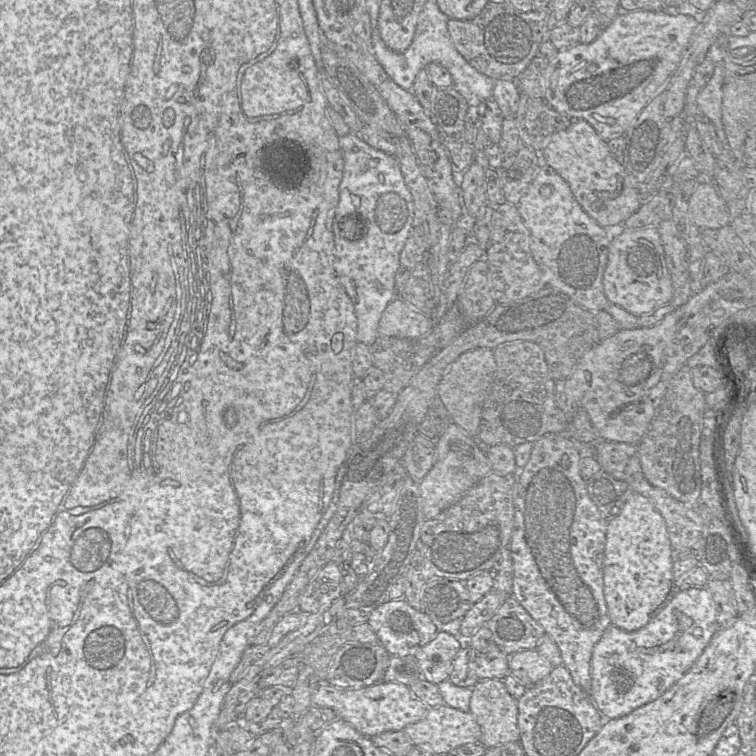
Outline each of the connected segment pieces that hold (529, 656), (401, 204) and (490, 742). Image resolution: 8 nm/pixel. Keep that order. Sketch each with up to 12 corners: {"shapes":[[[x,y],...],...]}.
{"shapes":[[[536,650],[508,658],[509,674],[526,688],[554,668]],[[354,133],[332,217],[358,341],[379,337],[414,203],[394,156]],[[479,681],[469,713],[486,749],[519,742],[517,700]]]}

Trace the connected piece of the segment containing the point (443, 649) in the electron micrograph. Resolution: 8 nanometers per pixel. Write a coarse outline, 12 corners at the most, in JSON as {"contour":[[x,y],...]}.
{"contour":[[439,631],[414,657],[424,680],[448,680],[463,644]]}

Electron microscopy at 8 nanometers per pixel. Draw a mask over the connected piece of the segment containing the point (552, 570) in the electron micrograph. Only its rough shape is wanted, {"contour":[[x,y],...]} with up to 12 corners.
{"contour":[[565,433],[518,470],[511,597],[586,693],[608,522]]}

